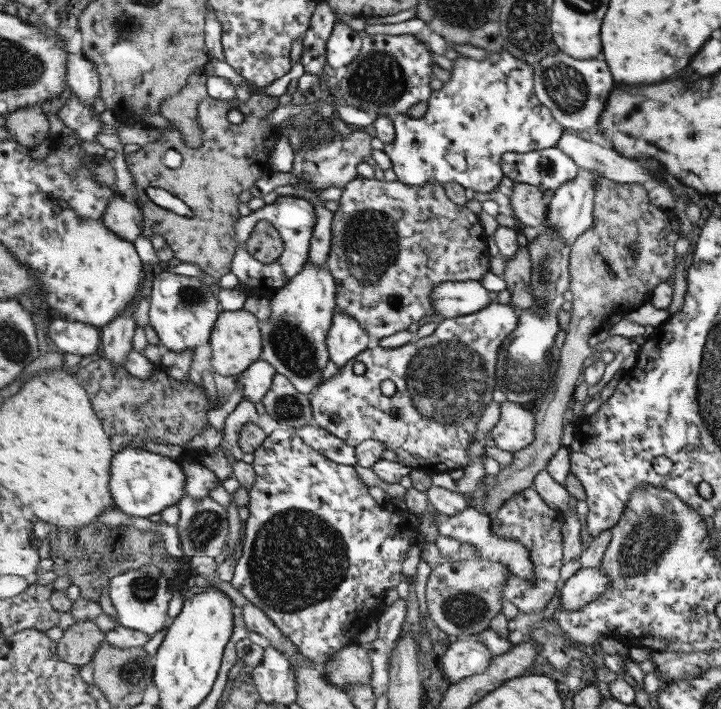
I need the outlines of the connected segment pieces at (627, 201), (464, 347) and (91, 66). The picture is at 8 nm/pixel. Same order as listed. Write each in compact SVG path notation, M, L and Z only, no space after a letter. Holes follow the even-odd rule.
M602 177L594 185L593 226L572 244L569 257L572 310L553 387L545 394L542 405L535 409L535 442L514 453L511 464L497 475L483 476L486 498L479 509L486 515L492 516L516 493L533 487L537 474L546 470L556 452L567 444L563 438L565 411L570 408L571 395L584 374L585 360L594 353L590 339L603 328L606 317L649 302L652 288L660 282L671 281L673 276L678 260L673 244L681 236L677 222L669 220L664 211L649 203L647 188L643 185L623 184Z
M495 299L493 304L479 312L444 319L432 335L401 348L385 348L380 344L368 347L365 352L340 367L335 376L317 386L309 396L313 404L313 424L332 432L355 448L370 438L380 440L386 449L396 454L399 462L429 476L437 472L447 473L455 468L464 470L471 463L468 448L475 442L475 438L479 440L483 437L483 433L477 429L477 422L485 408L493 402L493 392L497 388L495 362L499 358L499 346L503 346L507 336L519 326L517 308L511 301L500 304ZM389 379L396 385L397 391L391 396L385 396L381 392L381 384ZM393 408L399 409L399 416L393 416ZM333 414L340 417L338 423L333 422Z
M78 47L70 51L68 54L68 86L70 90L81 97L84 105L93 107L95 98L97 98L97 96L101 98L101 85L97 65L92 60L89 60L89 57Z

